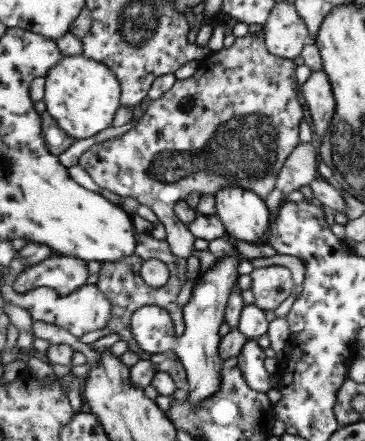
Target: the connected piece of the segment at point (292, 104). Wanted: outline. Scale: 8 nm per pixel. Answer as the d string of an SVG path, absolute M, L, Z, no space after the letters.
M264 30L248 34L246 37L237 38L235 43L230 48L224 48L220 51L213 51L210 55L200 61L199 68L195 75L185 80L177 80L171 90L168 90L161 98L149 102L141 111L141 119L137 126L128 130L122 136L111 138L105 142L94 144L80 158L80 164L84 166L96 183L100 187L109 189L114 193L124 197L134 197L142 204L149 206L157 214L158 219L164 223L167 230L166 241L170 243L172 253L178 258L190 259L196 251L196 237L191 233L189 225L178 217L177 205L182 200L188 199L192 193L200 193L202 196L221 193L224 187L246 187L256 191L263 200L274 191L277 183L278 175L281 173L281 168L285 165L285 159L293 153L298 147L298 125L302 119L302 105L296 93L296 63L294 61L286 61L276 57L273 52L268 53L268 44L265 43Z

